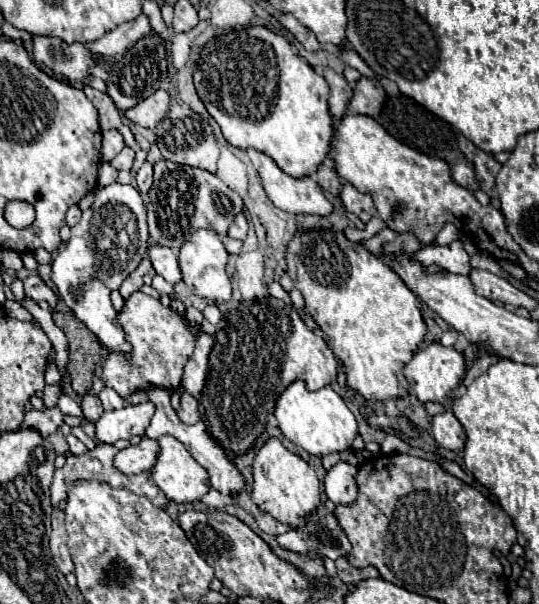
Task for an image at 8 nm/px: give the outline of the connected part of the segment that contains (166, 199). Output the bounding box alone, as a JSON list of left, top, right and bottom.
[147,161,243,251]

